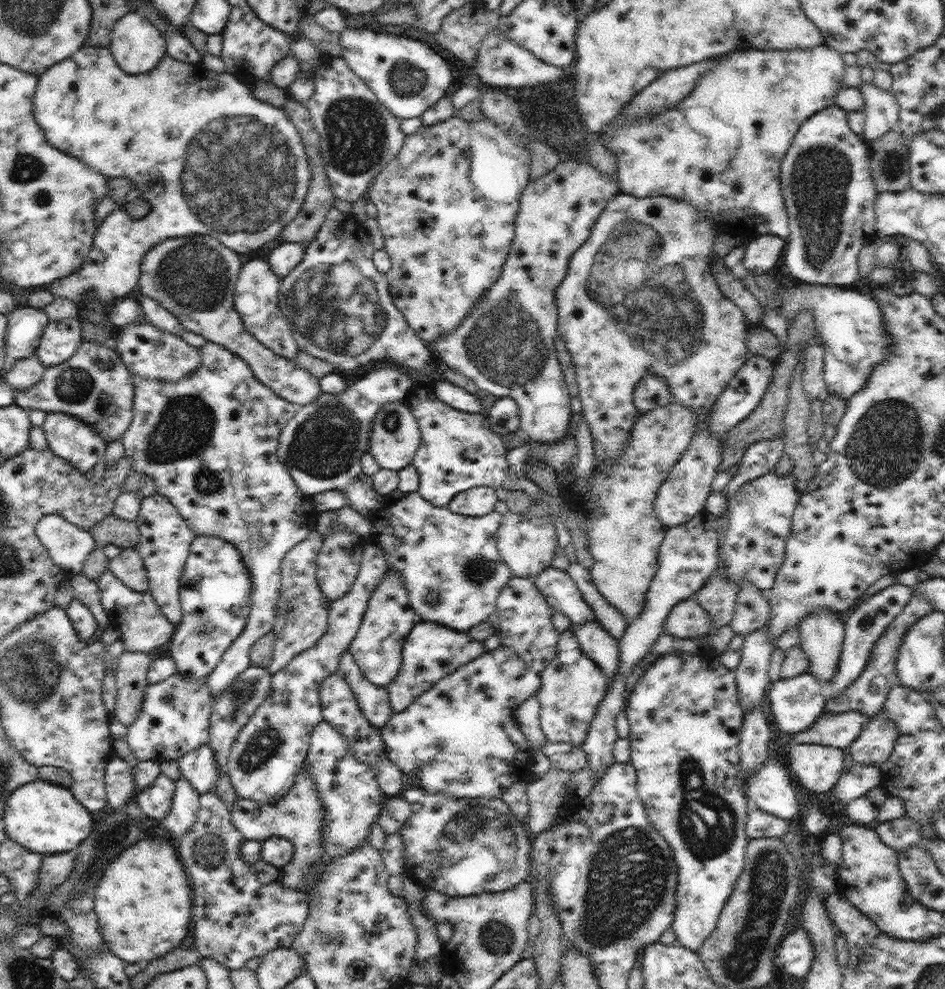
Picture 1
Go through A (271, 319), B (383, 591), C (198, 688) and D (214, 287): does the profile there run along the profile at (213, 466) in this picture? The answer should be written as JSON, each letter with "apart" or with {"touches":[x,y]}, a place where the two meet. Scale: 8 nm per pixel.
{"A":"apart","B":"apart","C":{"touches":[209,689]},"D":{"touches":[252,372]}}

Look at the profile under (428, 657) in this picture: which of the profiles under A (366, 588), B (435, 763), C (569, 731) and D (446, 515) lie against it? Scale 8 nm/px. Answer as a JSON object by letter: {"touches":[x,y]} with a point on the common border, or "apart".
{"A":"apart","B":{"touches":[438,680]},"C":"apart","D":{"touches":[444,625]}}

